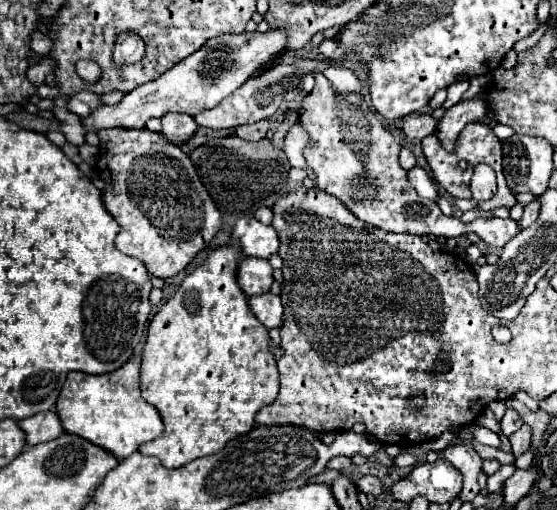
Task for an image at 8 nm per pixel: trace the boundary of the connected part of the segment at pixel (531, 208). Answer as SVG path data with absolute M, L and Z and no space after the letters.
M538 200L530 202L530 204L524 208L524 214L522 214L522 228L530 226L530 224L536 220L536 216L538 216Z

